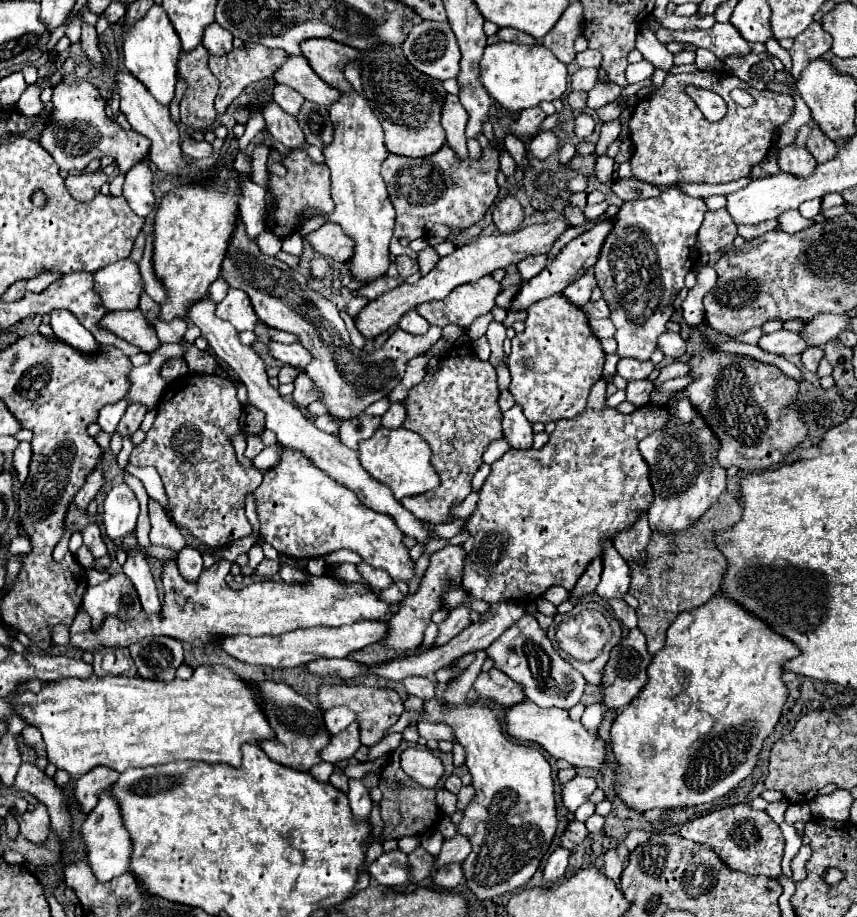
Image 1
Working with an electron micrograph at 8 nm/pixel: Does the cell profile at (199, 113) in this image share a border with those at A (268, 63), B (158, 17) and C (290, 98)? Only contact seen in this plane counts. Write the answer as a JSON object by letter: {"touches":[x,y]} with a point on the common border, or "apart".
{"A":{"touches":[217,81]},"B":{"touches":[178,65]},"C":"apart"}

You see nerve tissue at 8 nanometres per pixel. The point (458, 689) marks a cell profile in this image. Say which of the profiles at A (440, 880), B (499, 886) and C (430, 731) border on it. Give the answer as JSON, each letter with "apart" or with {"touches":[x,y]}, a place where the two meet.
{"A":"apart","B":{"touches":[450,703]},"C":"apart"}

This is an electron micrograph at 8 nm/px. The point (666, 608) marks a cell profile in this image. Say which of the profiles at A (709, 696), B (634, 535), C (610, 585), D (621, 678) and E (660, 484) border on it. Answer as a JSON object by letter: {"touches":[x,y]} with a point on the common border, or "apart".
{"A":{"touches":[678,615]},"B":{"touches":[646,554]},"C":{"touches":[630,577]},"D":{"touches":[645,639]},"E":{"touches":[694,523]}}

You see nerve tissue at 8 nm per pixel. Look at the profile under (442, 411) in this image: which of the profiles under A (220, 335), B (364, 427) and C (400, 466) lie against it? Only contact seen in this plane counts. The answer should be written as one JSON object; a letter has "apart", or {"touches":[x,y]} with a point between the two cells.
{"A":{"touches":[413,514]},"B":"apart","C":{"touches":[430,460]}}

